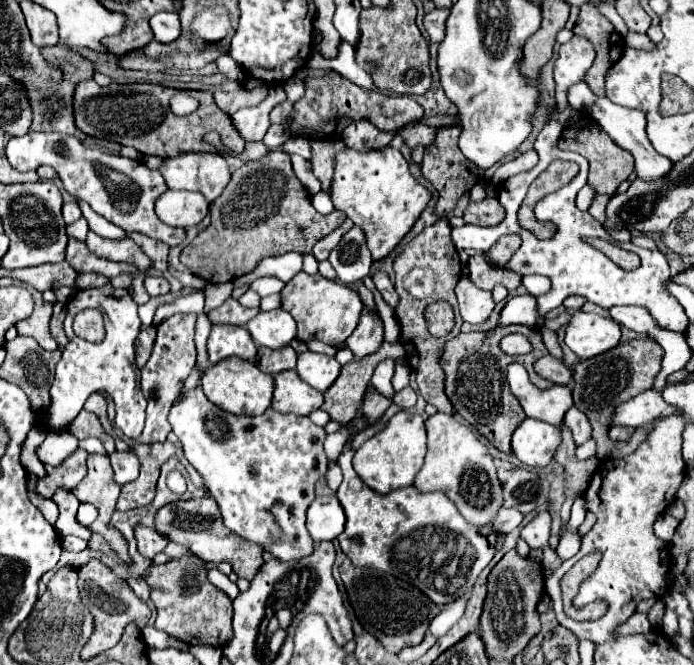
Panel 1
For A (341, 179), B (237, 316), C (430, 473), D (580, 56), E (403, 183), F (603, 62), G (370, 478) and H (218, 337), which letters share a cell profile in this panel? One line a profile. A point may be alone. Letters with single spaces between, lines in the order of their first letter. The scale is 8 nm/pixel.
A E
B
C
D
F
G
H

